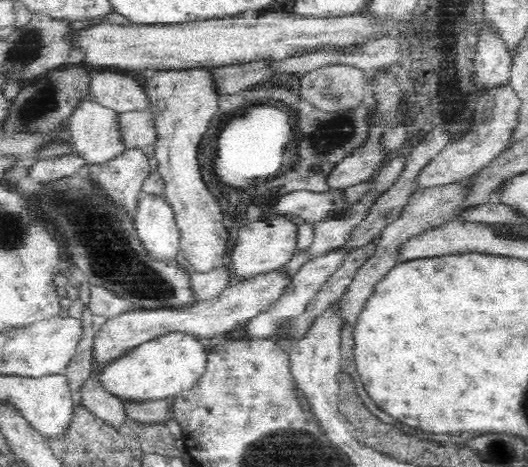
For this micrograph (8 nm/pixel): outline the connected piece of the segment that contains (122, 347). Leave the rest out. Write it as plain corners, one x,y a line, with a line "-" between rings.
286,265
276,267
265,273
243,279
234,286
227,287
218,297
204,300
192,308
184,310
134,310
132,308
109,318
99,330
94,333
92,343
93,363
104,370
112,362
124,358
130,350
148,342
158,335
168,331
188,331
197,337
210,338
224,335
234,328
246,325
252,318
268,313
289,294
289,289
295,284
295,273
290,273

